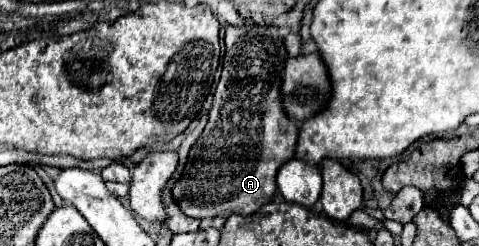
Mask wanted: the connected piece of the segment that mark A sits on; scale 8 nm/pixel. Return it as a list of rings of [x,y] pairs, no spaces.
[[[244,24],[240,28],[226,28],[226,54],[222,62],[222,76],[214,92],[210,120],[198,142],[190,148],[188,162],[172,188],[172,198],[180,210],[190,218],[216,218],[242,214],[252,216],[276,196],[276,174],[282,164],[294,158],[298,126],[292,122],[280,104],[280,72],[286,62],[286,48],[276,28]]]

